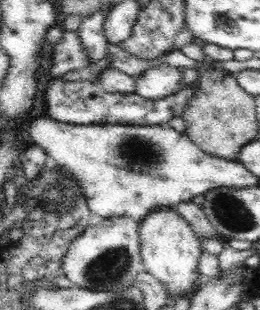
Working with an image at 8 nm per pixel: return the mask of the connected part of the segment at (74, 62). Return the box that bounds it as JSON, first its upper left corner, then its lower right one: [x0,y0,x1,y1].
[48,31,88,78]

